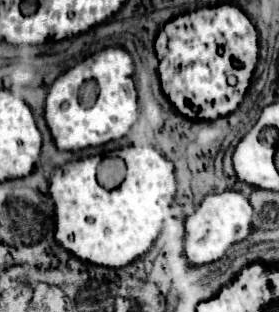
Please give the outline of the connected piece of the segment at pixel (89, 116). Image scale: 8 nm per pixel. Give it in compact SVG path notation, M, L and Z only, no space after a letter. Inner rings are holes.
M105 48L61 74L45 104L45 120L59 150L81 150L123 138L139 118L133 62L123 48Z

